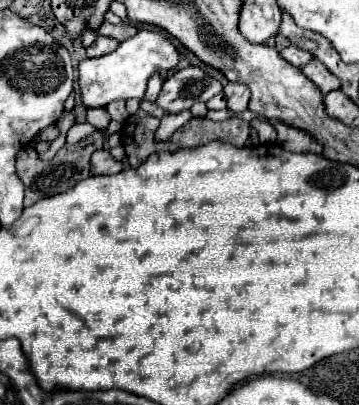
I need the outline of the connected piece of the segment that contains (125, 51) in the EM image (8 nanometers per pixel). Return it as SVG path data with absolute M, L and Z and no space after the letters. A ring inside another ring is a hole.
M141 29L135 37L119 43L119 47L97 59L83 59L79 63L79 85L81 97L87 107L101 107L117 99L143 99L147 81L161 73L177 67L179 51L171 45L171 41L159 31Z

